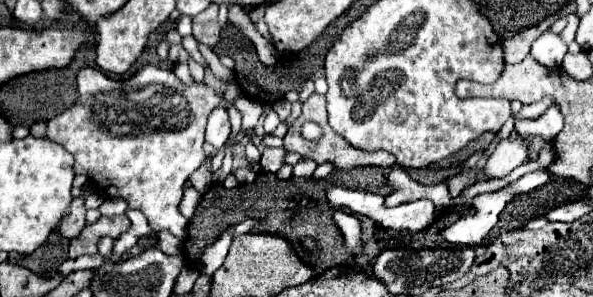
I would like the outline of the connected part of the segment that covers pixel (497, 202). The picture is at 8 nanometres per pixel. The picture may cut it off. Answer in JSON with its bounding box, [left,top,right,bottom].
[443,170,551,246]

